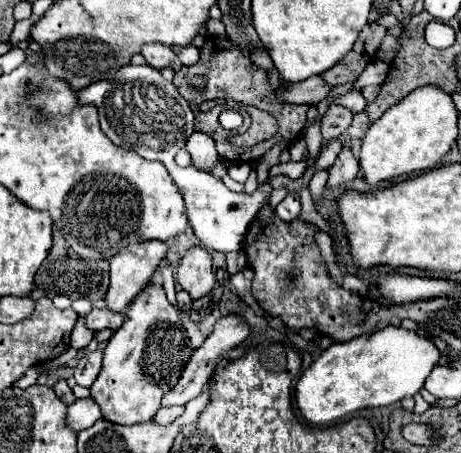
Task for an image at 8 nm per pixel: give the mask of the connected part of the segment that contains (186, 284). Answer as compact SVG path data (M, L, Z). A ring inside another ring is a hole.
M202 246L190 248L180 260L180 266L176 268L176 280L182 290L192 296L192 300L206 296L216 284L212 256L208 254L208 250Z

